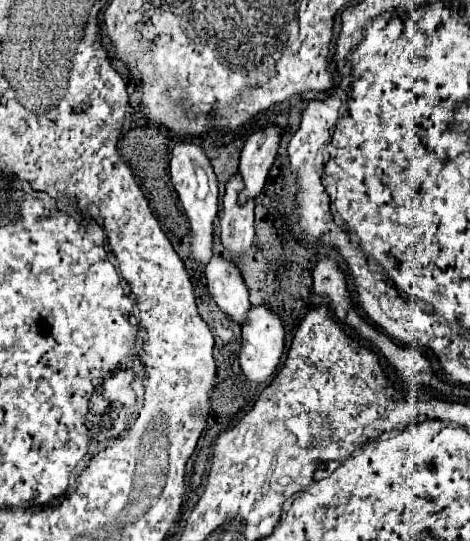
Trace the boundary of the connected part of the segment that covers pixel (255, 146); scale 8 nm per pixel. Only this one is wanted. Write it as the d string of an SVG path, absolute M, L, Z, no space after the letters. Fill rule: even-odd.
M268 127L252 133L244 143L240 155L240 175L244 179L244 191L238 195L238 203L256 199L264 189L268 171L276 159L280 141L280 129Z

